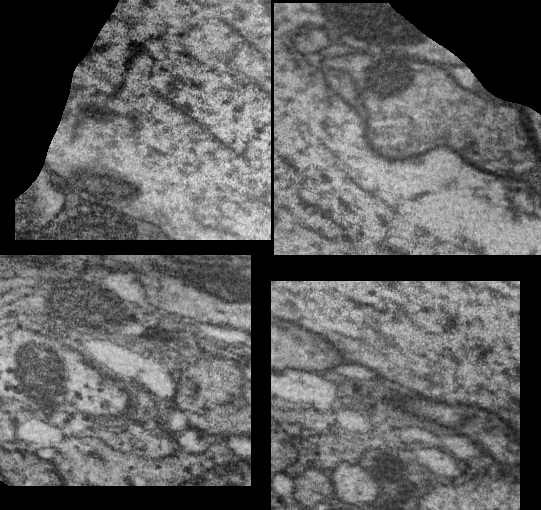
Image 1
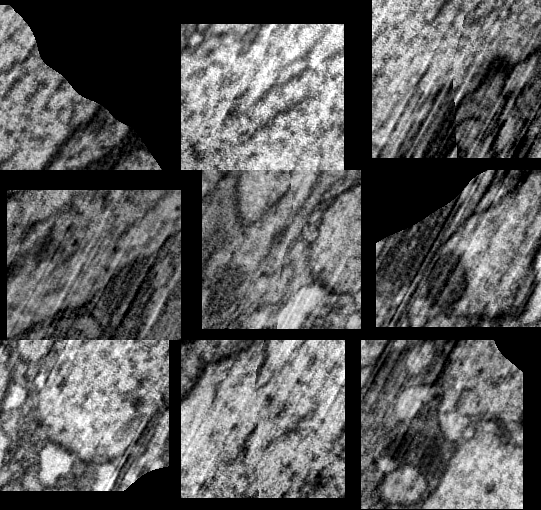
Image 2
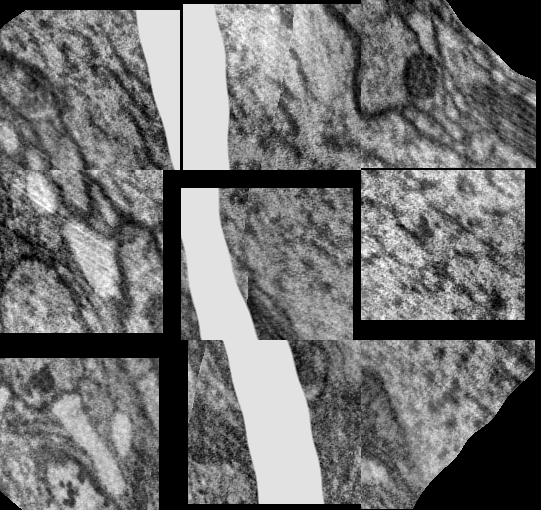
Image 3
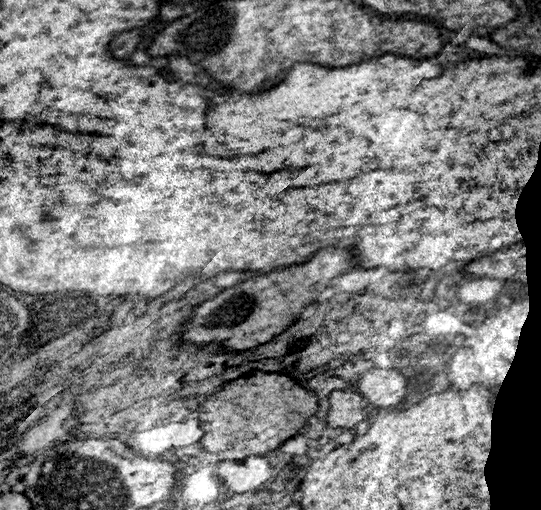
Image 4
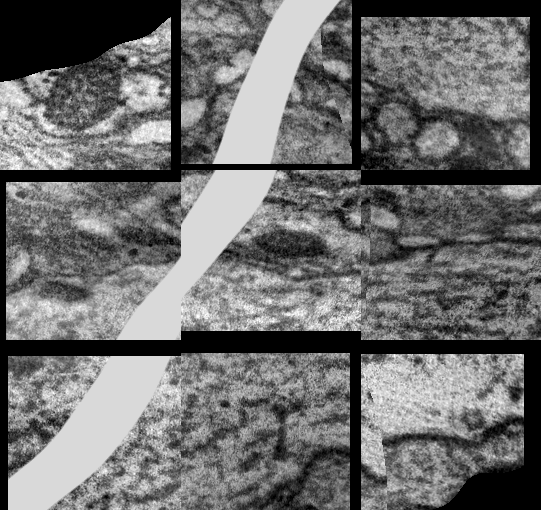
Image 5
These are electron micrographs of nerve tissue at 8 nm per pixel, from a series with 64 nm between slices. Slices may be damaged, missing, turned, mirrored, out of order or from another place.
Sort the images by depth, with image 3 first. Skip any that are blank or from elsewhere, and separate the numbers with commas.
3, 1, 5, 2, 4

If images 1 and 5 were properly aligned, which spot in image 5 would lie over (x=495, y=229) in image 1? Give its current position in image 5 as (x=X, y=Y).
(x=450, y=383)

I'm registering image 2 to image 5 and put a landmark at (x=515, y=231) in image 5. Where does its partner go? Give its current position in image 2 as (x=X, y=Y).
(x=377, y=370)

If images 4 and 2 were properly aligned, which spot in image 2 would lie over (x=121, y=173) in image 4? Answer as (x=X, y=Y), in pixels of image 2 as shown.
(x=248, y=147)

